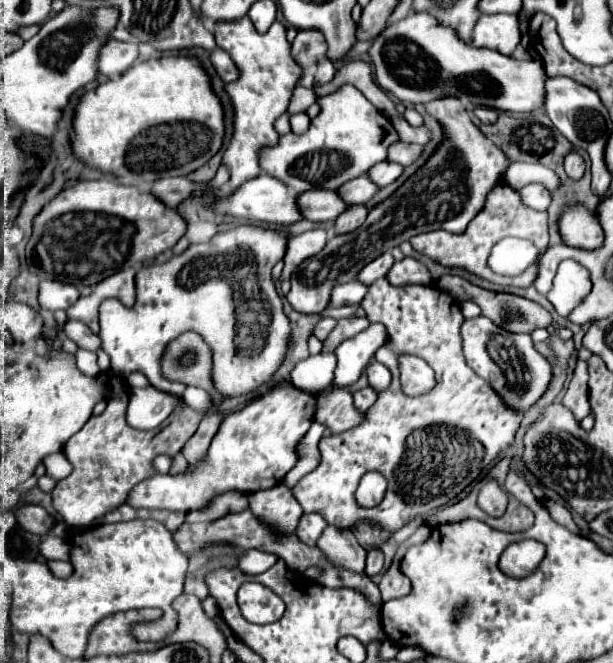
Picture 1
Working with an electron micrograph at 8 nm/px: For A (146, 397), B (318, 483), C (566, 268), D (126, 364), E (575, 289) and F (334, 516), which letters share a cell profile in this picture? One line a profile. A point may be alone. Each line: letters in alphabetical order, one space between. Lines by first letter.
A
B F
C E
D

